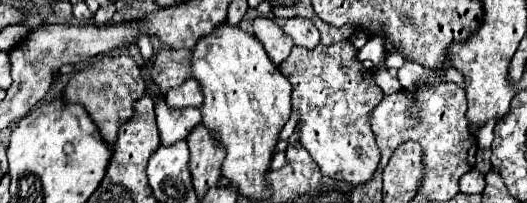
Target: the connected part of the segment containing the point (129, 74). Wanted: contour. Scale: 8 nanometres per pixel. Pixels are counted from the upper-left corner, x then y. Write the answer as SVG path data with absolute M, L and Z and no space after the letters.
M98 56L102 60L92 60L92 64L84 66L78 74L74 74L64 90L66 102L82 104L92 116L94 124L102 132L108 144L116 142L118 126L128 122L134 114L134 104L140 96L144 96L146 86L140 76L138 64L130 56Z

